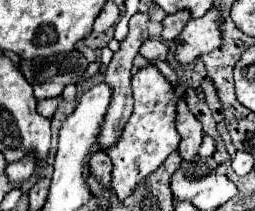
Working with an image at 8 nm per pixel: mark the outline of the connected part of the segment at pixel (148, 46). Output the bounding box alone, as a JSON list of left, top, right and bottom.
[140,40,168,60]

